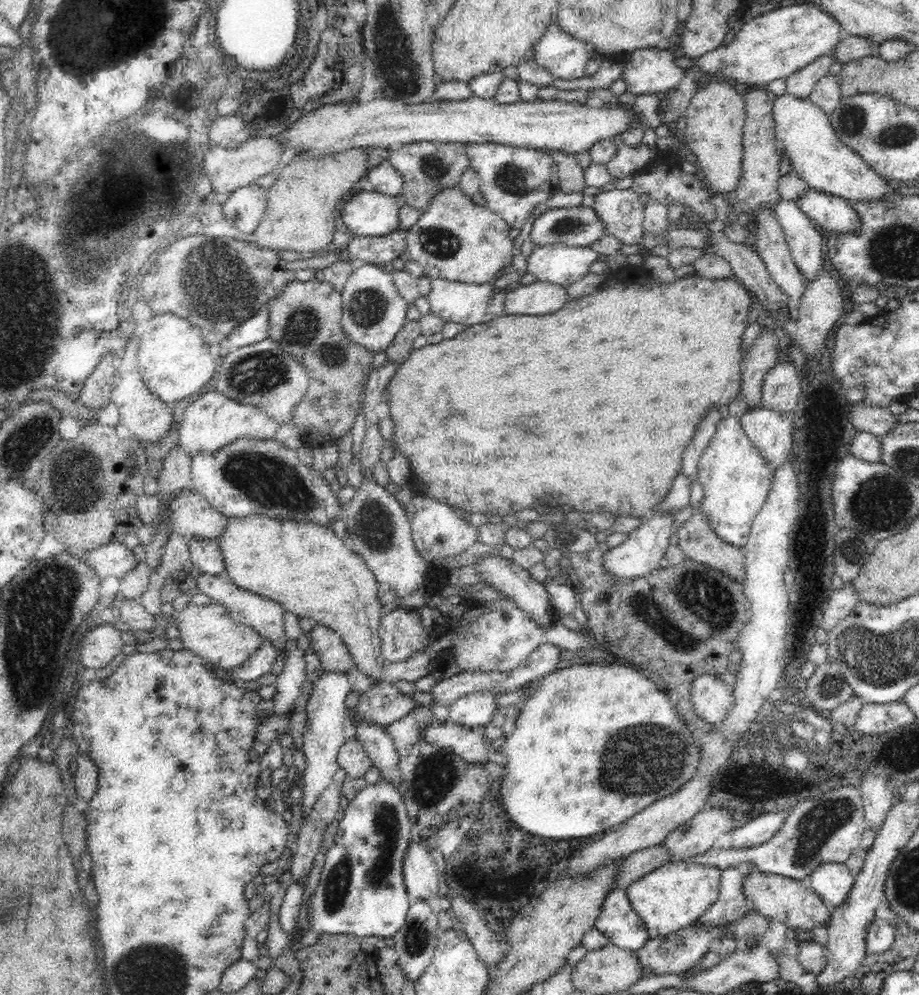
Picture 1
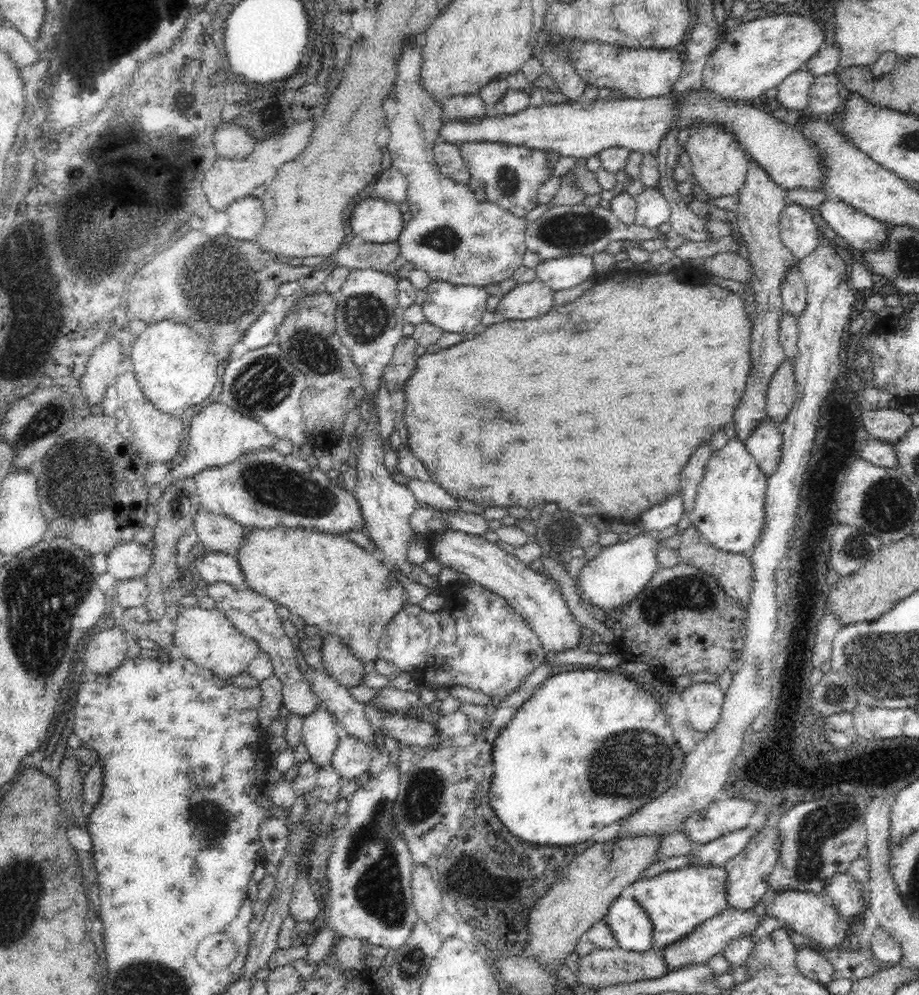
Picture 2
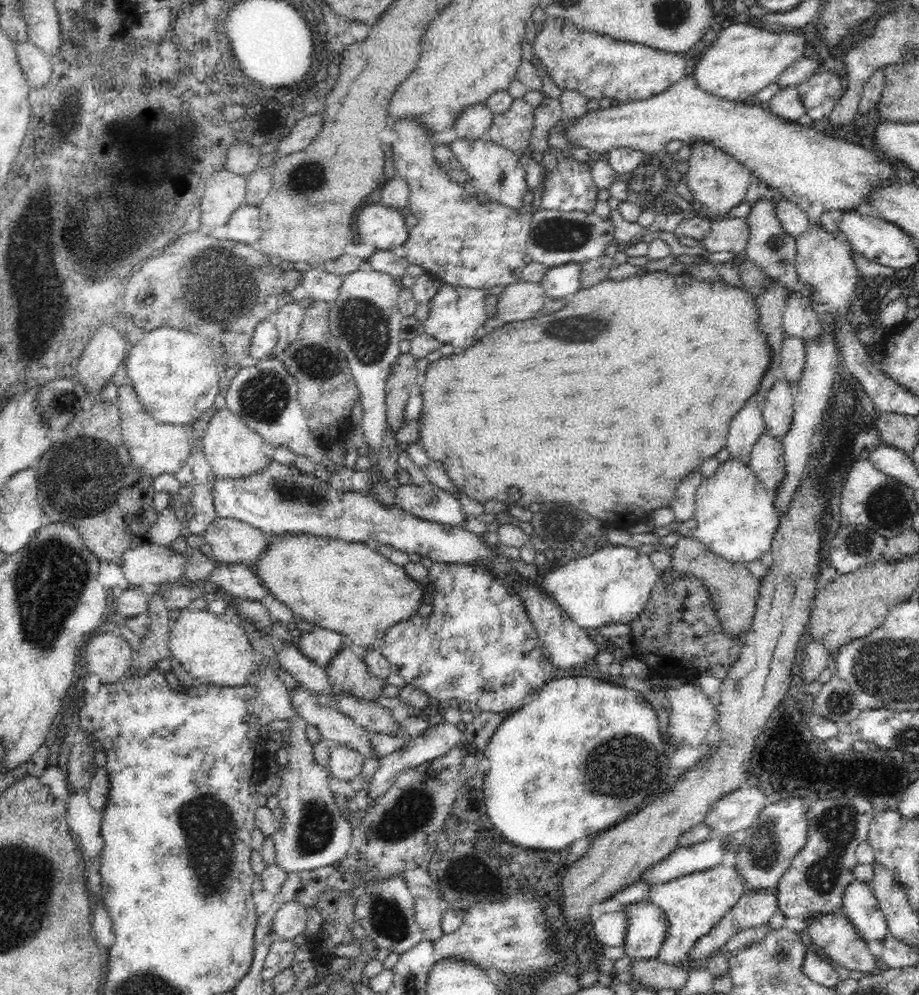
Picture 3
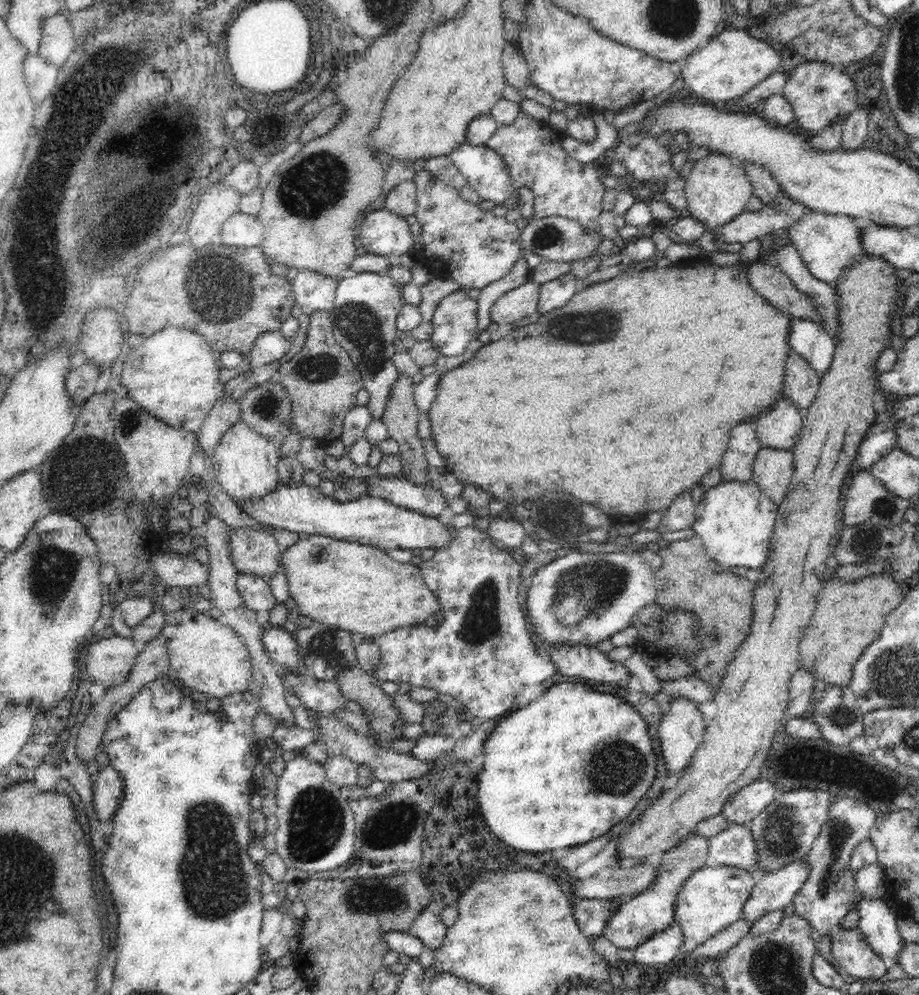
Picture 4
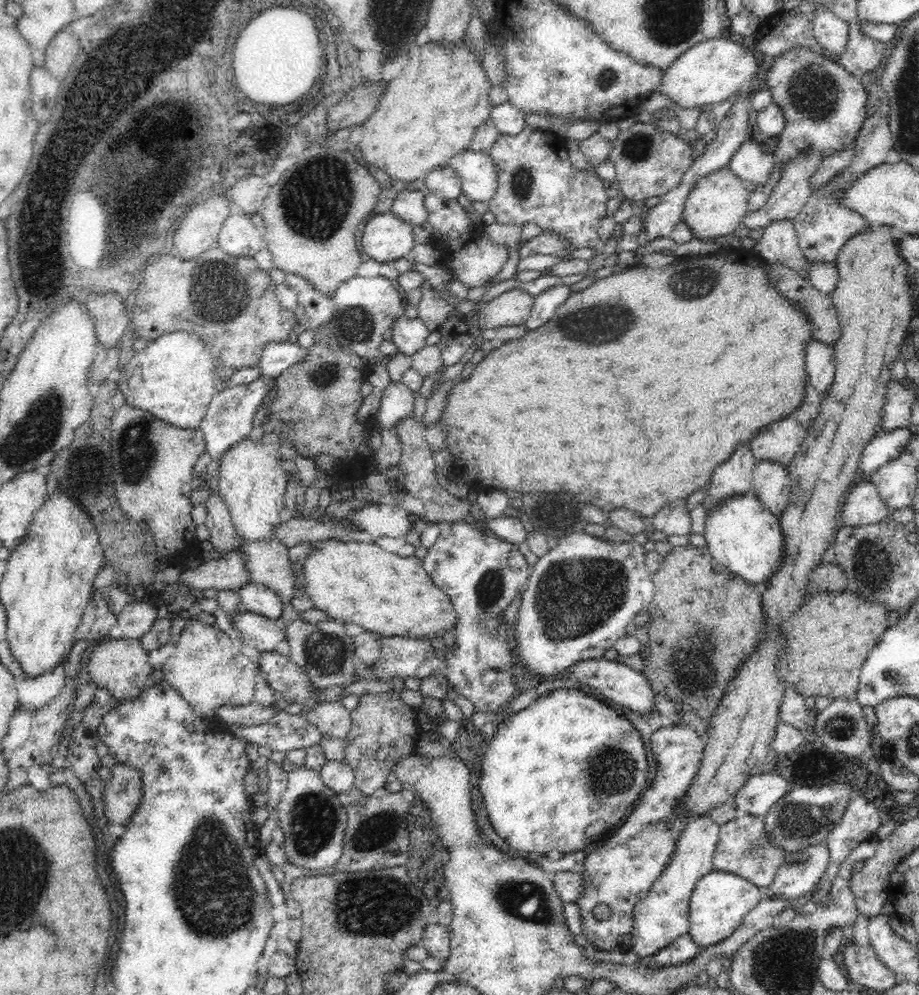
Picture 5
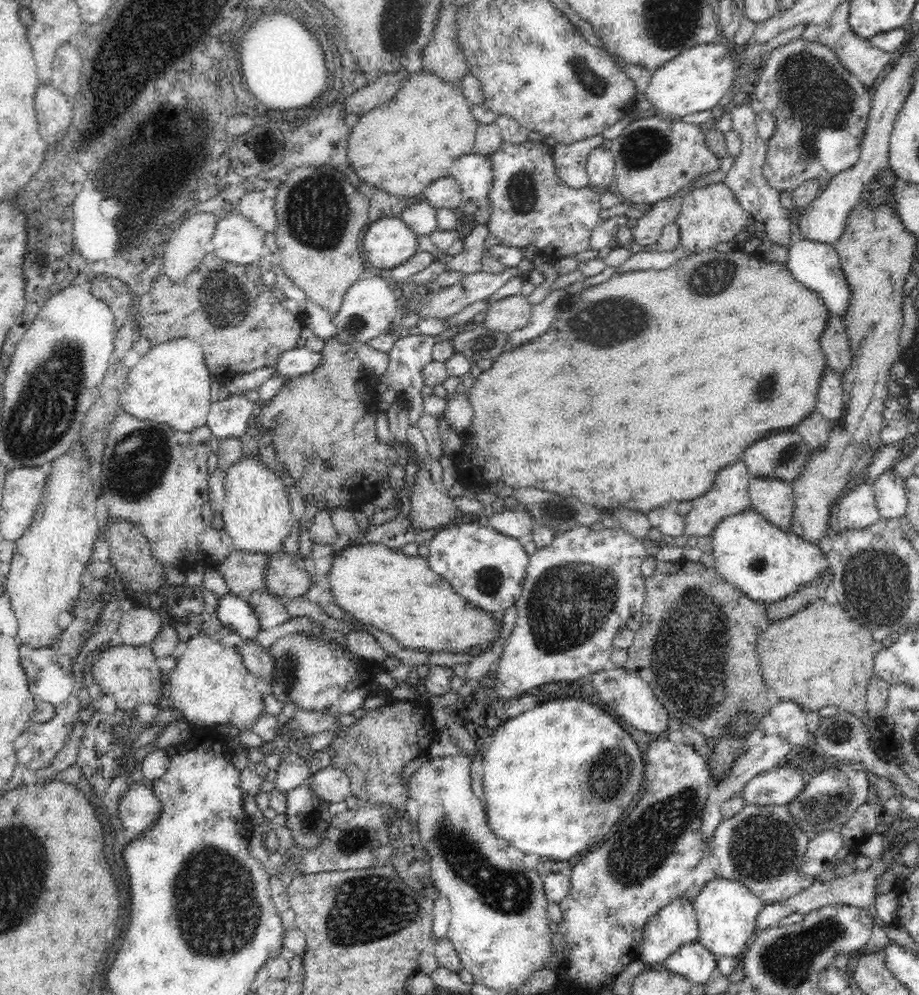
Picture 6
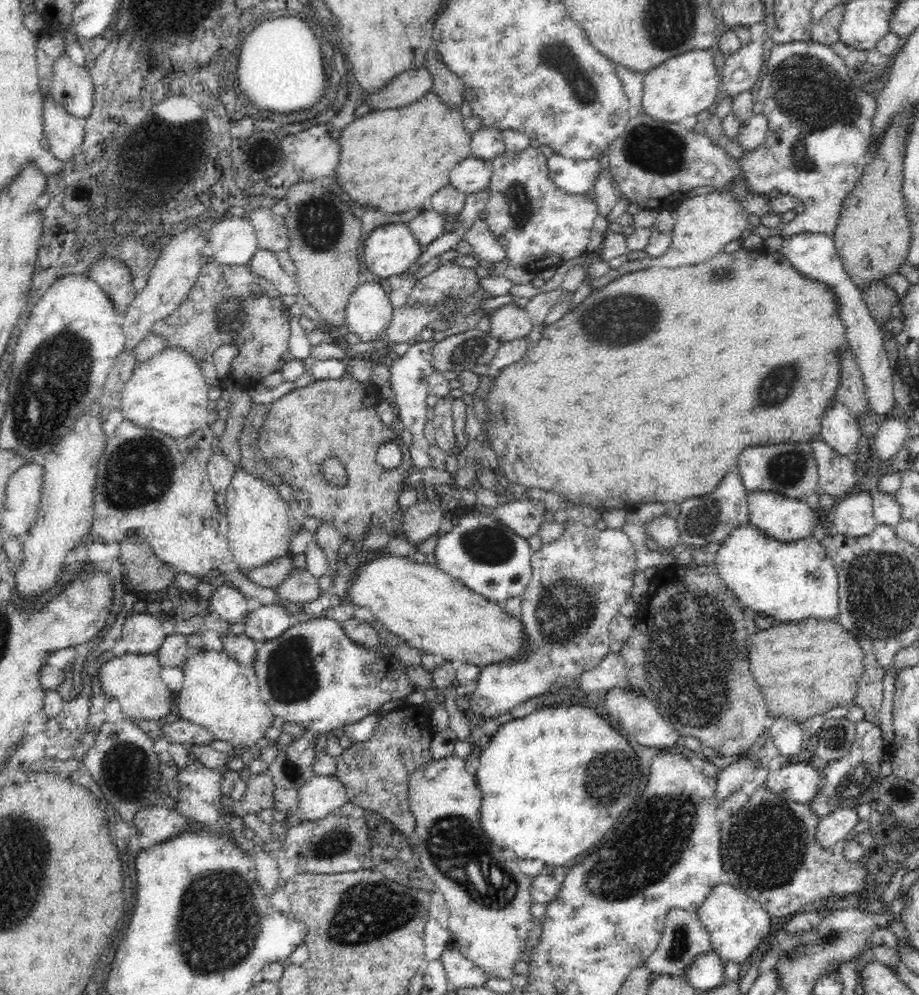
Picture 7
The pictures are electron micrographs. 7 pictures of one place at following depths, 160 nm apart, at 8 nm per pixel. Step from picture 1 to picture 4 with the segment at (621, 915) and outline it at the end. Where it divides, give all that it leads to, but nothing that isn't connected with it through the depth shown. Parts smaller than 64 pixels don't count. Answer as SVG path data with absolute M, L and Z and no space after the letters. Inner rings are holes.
M674 920L668 928L655 932L634 949L635 963L640 967L657 967L675 962L683 943L681 926Z

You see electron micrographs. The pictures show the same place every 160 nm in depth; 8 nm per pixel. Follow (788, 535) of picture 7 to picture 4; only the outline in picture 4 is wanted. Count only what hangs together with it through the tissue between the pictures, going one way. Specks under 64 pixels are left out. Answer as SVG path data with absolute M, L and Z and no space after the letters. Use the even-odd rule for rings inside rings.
M761 446L753 462L753 473L751 480L762 490L763 495L768 496L776 505L782 504L792 478L794 465L792 462L792 451L774 449Z

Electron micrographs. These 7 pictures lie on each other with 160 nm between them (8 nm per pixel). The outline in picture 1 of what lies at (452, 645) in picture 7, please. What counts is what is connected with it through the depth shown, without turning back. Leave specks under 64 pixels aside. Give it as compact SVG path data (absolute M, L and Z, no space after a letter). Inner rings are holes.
M252 514L248 518L230 518L226 522L226 530L217 538L223 552L224 567L229 579L238 588L272 599L281 604L286 611L300 618L310 618L317 624L334 630L346 643L354 662L362 674L366 674L376 684L382 676L385 659L381 655L380 599L376 596L382 589L374 573L366 567L366 561L348 550L344 542L334 533L332 528L322 527L314 522L296 522L294 520L278 520L262 514Z

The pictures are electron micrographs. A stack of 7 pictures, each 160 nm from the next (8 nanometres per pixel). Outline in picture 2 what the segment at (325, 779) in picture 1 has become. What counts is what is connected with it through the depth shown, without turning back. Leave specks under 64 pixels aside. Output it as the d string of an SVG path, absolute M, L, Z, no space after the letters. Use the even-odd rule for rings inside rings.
M326 703L320 704L314 709L313 713L303 717L303 730L301 732L301 740L305 744L312 762L315 762L320 769L333 767L332 754L336 750L338 741L343 732L335 719L335 716L328 711Z

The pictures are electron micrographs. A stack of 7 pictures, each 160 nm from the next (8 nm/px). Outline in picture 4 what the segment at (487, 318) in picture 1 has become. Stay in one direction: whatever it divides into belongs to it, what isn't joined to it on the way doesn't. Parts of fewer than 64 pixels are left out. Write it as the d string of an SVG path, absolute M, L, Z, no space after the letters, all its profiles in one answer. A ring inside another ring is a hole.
M467 289L455 290L438 303L430 340L440 354L458 356L466 350L478 328L477 308L477 299L470 298Z

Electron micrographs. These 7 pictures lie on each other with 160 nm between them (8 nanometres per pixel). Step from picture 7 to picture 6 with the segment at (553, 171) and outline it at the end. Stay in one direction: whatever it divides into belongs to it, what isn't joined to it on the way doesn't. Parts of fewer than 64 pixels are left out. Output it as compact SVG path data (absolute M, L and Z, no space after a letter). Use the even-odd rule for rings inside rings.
M596 135L572 144L556 143L553 149L553 158L557 174L564 185L579 189L589 184L588 162L589 152L602 143L602 135Z

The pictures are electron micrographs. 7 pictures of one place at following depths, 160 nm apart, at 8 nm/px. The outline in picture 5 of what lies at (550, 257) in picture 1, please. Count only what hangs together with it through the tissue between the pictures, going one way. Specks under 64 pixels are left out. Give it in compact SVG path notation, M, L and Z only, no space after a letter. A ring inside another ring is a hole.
M556 285L536 295L530 317L524 323L526 330L533 331L546 324L572 293L569 285Z

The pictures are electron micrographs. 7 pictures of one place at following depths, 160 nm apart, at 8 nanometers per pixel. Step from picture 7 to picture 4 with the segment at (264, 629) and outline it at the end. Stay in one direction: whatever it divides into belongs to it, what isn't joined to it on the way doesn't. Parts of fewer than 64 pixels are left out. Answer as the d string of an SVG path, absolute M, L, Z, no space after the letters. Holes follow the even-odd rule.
M239 572L236 584L238 592L250 610L265 616L272 608L278 607L278 603L270 590L270 585L261 576Z

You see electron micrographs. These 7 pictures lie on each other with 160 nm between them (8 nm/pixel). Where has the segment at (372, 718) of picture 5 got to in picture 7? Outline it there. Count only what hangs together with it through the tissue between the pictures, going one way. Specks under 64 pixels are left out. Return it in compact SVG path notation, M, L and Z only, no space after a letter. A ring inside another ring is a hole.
M407 704L402 708L388 711L378 721L374 734L362 744L350 744L346 750L335 757L336 774L346 789L346 795L350 803L361 806L366 811L378 813L392 823L396 829L406 835L406 838L414 832L415 818L408 802L409 780L412 774L432 760L431 742L433 739L434 727L430 723L431 713L424 711L422 705Z

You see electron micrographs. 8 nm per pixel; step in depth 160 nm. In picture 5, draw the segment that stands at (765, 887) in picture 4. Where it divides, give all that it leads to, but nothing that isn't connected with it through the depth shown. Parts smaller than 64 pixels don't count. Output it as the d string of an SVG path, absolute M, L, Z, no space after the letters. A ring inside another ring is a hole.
M825 842L788 853L771 883L764 888L763 897L771 895L782 900L793 900L806 894L822 878L829 858Z

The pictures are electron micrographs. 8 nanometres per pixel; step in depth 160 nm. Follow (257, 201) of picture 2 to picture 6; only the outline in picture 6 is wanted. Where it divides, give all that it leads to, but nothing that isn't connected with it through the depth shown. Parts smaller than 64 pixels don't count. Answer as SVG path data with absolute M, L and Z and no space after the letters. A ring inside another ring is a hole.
M242 214L222 218L216 225L210 248L220 260L252 265L266 251L264 232Z

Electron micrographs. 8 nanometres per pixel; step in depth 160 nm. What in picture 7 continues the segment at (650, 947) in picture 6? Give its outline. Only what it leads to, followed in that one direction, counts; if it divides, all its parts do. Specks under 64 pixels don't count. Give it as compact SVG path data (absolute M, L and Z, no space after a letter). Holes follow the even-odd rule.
M670 908L658 946L650 956L647 956L645 966L651 970L654 977L684 976L686 968L692 964L694 957L710 949L712 948L709 932L702 926L698 915L684 909Z

